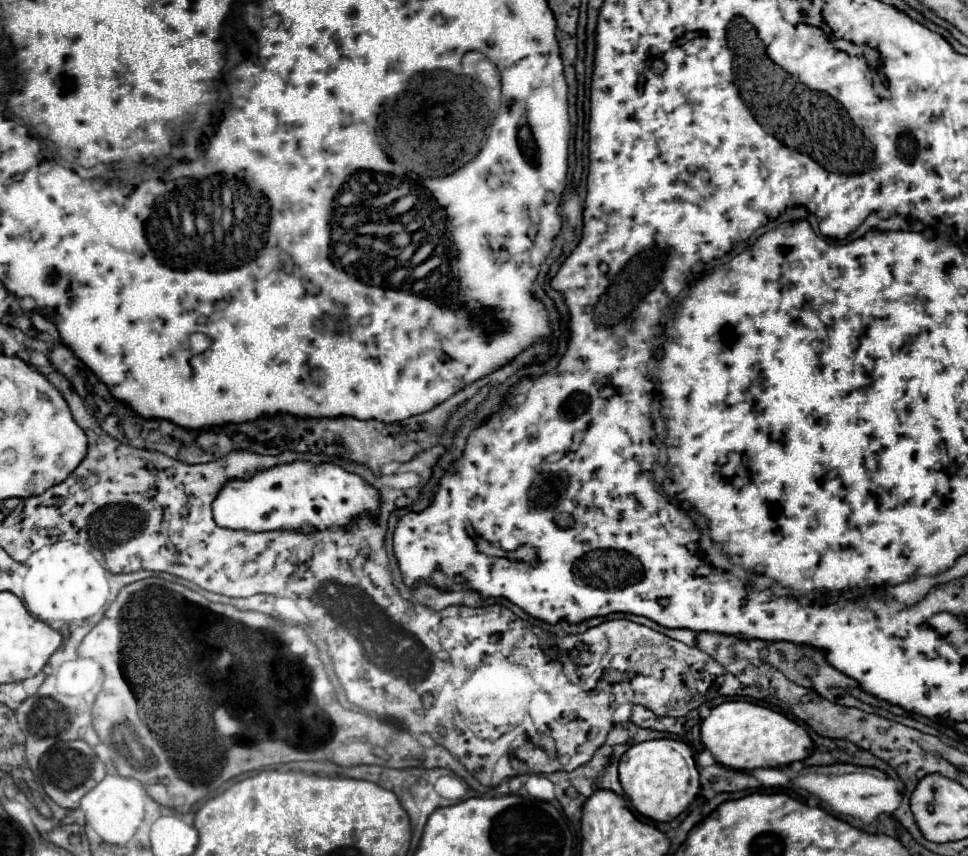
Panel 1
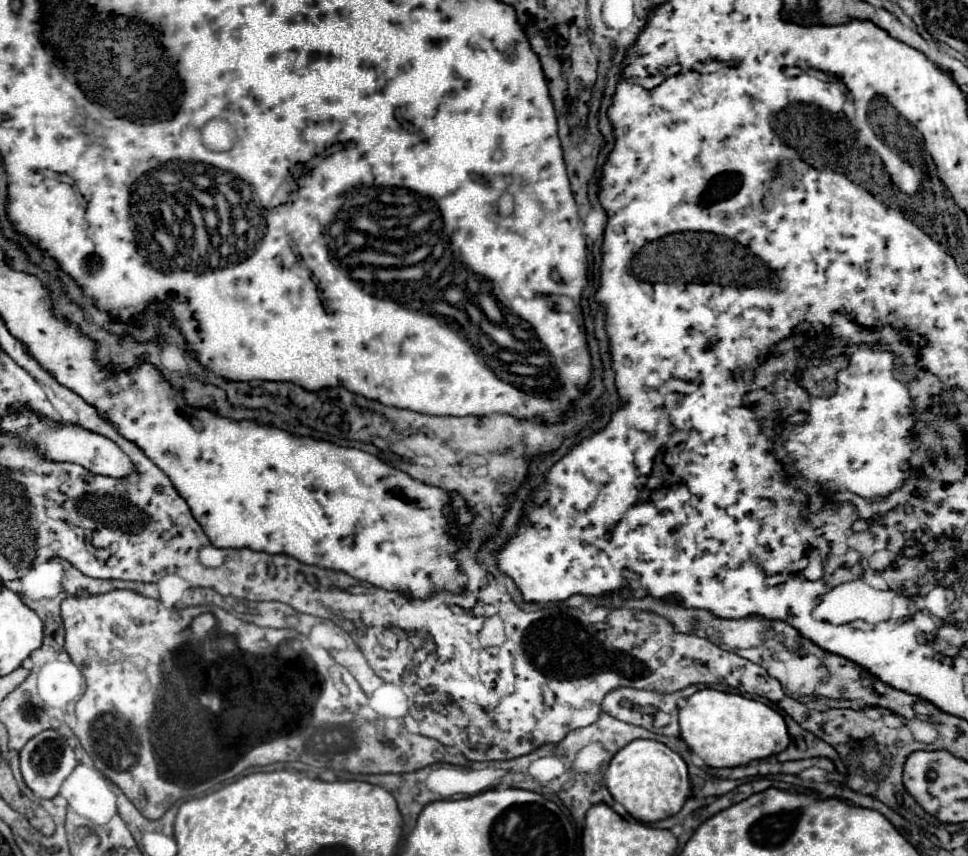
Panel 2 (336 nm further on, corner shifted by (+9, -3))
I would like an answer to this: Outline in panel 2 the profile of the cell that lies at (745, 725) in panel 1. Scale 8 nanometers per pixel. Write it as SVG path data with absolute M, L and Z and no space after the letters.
M700 689L688 697L678 715L680 737L708 767L738 767L754 759L764 759L788 747L790 735L780 713L768 705L746 699L738 693Z

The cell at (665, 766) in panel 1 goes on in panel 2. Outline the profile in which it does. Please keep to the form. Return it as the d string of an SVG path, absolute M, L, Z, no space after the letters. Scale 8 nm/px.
M636 739L628 743L612 757L604 779L614 801L642 823L654 823L676 815L682 809L684 801L691 796L685 761L664 743L656 740Z

